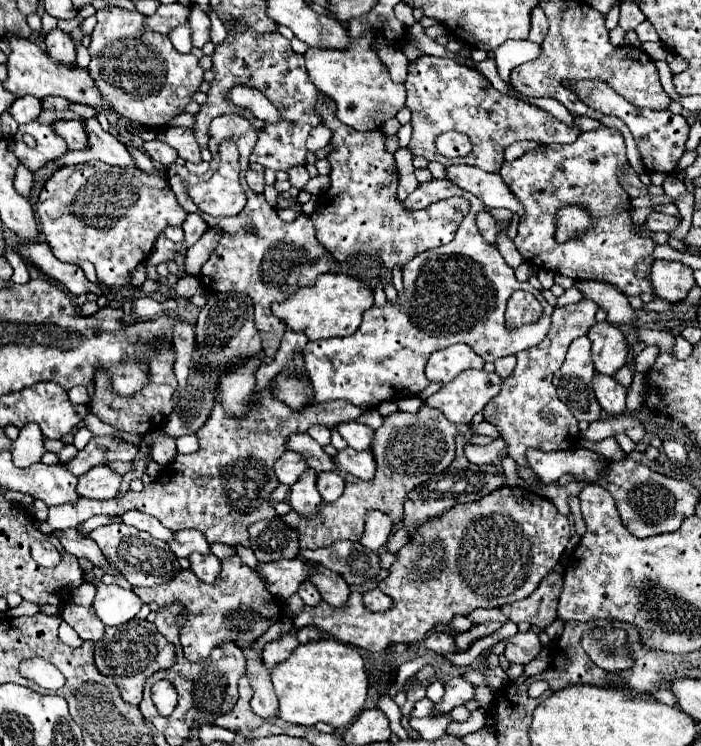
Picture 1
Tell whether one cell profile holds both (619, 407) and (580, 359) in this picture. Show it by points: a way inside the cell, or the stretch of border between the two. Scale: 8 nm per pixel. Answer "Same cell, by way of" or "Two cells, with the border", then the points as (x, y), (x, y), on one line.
Two cells, with the border (596, 373), (595, 377), (592, 379), (592, 387), (595, 396), (597, 397), (599, 404), (601, 405), (603, 414)

